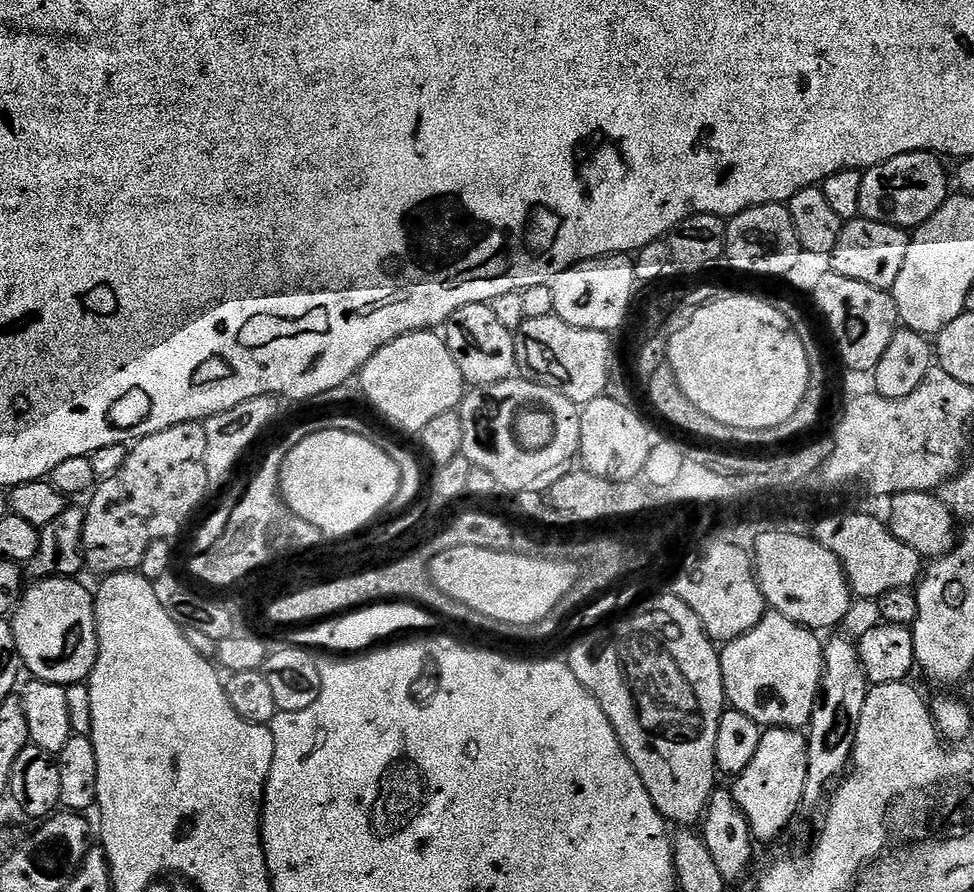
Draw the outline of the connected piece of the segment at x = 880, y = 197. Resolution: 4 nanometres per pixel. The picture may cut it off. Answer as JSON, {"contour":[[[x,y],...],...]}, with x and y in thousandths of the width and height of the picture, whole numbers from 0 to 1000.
{"contour":[[[931,170],[890,189],[885,196],[883,242],[919,256],[944,256],[969,230],[975,219],[975,197],[969,194],[965,183],[966,176],[956,170]]]}

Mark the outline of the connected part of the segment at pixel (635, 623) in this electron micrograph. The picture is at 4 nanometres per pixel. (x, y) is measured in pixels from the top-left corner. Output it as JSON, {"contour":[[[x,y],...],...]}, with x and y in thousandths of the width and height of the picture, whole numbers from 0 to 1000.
{"contour":[[[689,666],[675,667],[661,691],[649,693],[645,688],[640,693],[629,694],[623,702],[612,702],[604,707],[606,709],[602,710],[601,713],[595,713],[588,720],[587,728],[583,731],[581,743],[584,751],[589,756],[589,760],[593,760],[593,765],[598,765],[598,769],[602,769],[604,777],[616,788],[622,805],[626,805],[626,809],[630,814],[630,823],[634,823],[634,832],[639,832],[639,841],[643,845],[643,850],[647,850],[651,863],[655,863],[655,872],[659,872],[663,886],[667,886],[667,895],[671,895],[671,904],[678,914],[690,926],[718,925],[723,918],[723,910],[727,906],[731,889],[737,882],[737,876],[735,876],[735,870],[737,871],[735,833],[737,832],[739,806],[745,797],[741,747],[739,746],[736,723],[725,711],[717,688],[713,688],[713,684],[708,684],[708,679],[704,679],[704,675],[700,675]]]}

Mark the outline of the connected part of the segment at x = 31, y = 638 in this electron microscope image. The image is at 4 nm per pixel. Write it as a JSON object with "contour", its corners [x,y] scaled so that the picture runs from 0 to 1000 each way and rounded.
{"contour":[[[50,646],[48,650],[37,650],[33,656],[26,658],[20,677],[16,678],[15,686],[10,692],[10,698],[12,701],[12,710],[14,711],[14,720],[16,721],[16,728],[21,734],[24,748],[33,752],[32,757],[38,762],[46,762],[52,767],[65,767],[67,769],[72,767],[85,767],[89,763],[90,759],[94,757],[94,748],[99,744],[101,738],[101,711],[99,710],[99,678],[97,676],[97,668],[93,663],[89,664],[88,660],[82,656],[83,651],[78,648],[71,648],[68,646]]]}

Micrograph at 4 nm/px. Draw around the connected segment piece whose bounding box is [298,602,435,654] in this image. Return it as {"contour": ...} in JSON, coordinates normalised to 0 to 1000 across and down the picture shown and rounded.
{"contour":[[[383,675],[377,679],[371,679],[360,686],[346,689],[344,693],[334,693],[321,698],[318,704],[306,709],[307,725],[313,729],[325,729],[332,722],[349,722],[350,732],[374,733],[385,728],[398,713],[398,706],[402,711],[417,709],[419,706],[435,706],[446,700],[447,689],[430,678],[419,675]]]}

